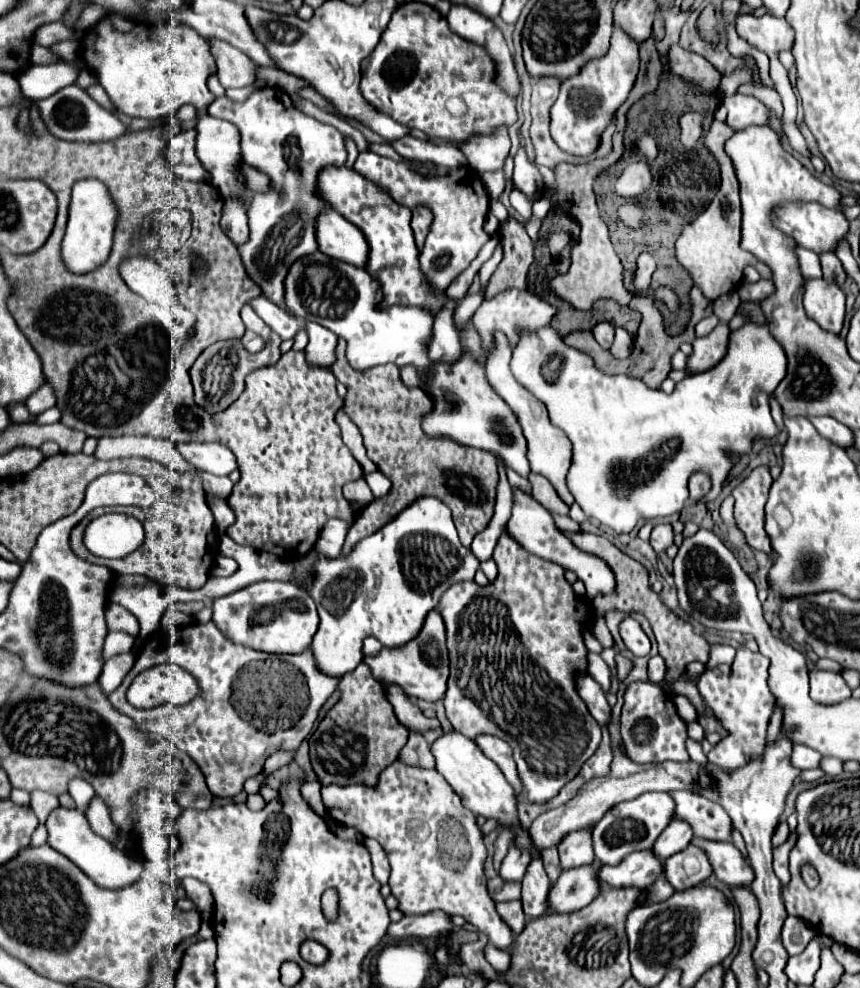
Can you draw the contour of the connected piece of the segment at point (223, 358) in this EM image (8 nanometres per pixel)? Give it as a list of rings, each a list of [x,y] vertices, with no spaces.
[[[249,304],[241,310],[241,320],[247,330],[253,330],[255,334],[259,334],[265,340],[265,348],[259,354],[249,354],[243,348],[241,340],[219,340],[203,350],[203,354],[191,366],[189,376],[191,376],[191,384],[195,388],[195,402],[199,406],[203,406],[207,412],[225,410],[225,406],[229,406],[243,392],[243,380],[251,370],[257,370],[261,366],[269,366],[279,360],[281,338],[253,312],[253,308]]]

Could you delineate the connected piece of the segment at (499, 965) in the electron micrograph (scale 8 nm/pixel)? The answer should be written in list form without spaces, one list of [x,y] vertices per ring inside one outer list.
[[[487,944],[487,946],[483,948],[483,954],[485,954],[487,962],[489,962],[497,972],[505,972],[505,970],[509,968],[509,952],[505,952],[505,950],[497,948],[497,946]]]

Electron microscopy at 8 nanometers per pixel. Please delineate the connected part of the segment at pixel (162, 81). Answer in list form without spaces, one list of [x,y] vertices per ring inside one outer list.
[[[107,14],[87,30],[79,54],[123,114],[155,120],[173,116],[185,104],[203,112],[215,100],[207,86],[207,80],[217,72],[215,56],[209,42],[185,24],[163,24],[159,30],[153,24]]]

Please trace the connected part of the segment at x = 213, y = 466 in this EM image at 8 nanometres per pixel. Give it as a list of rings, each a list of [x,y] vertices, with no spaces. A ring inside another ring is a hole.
[[[185,442],[185,444],[177,444],[177,450],[191,466],[215,476],[227,476],[237,468],[233,452],[227,450],[227,446],[223,444]]]

